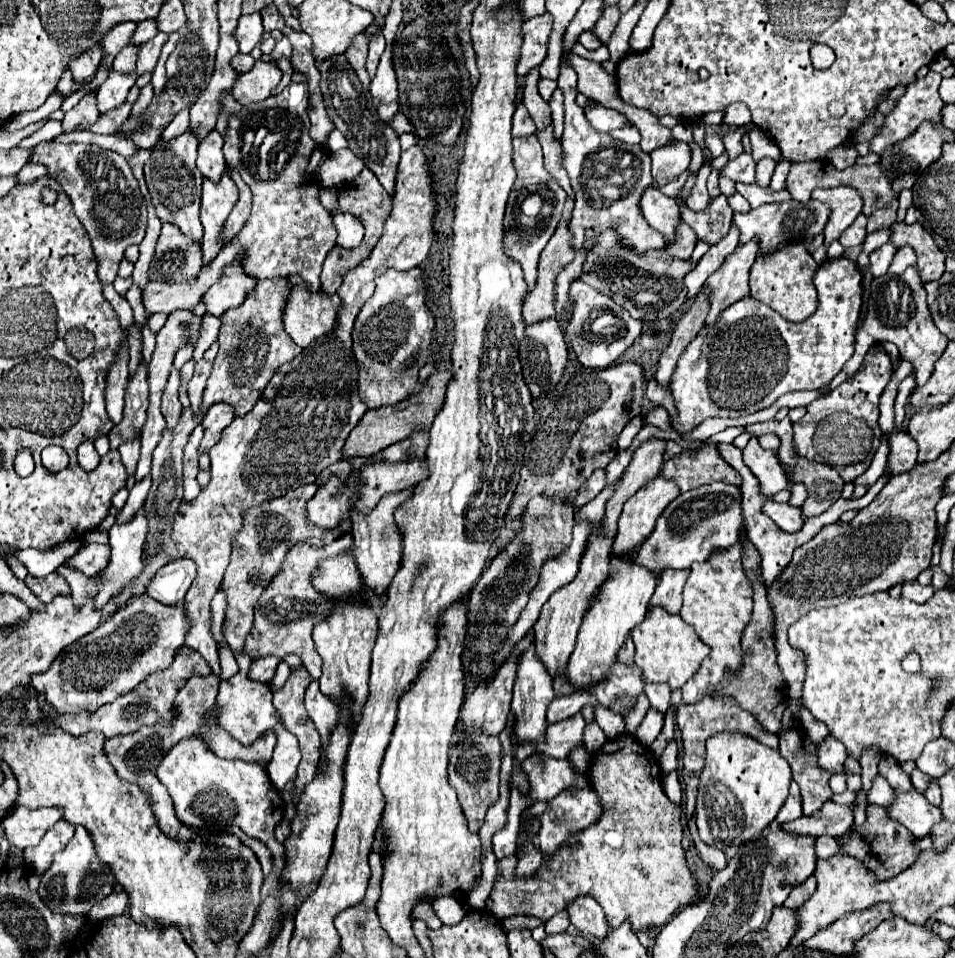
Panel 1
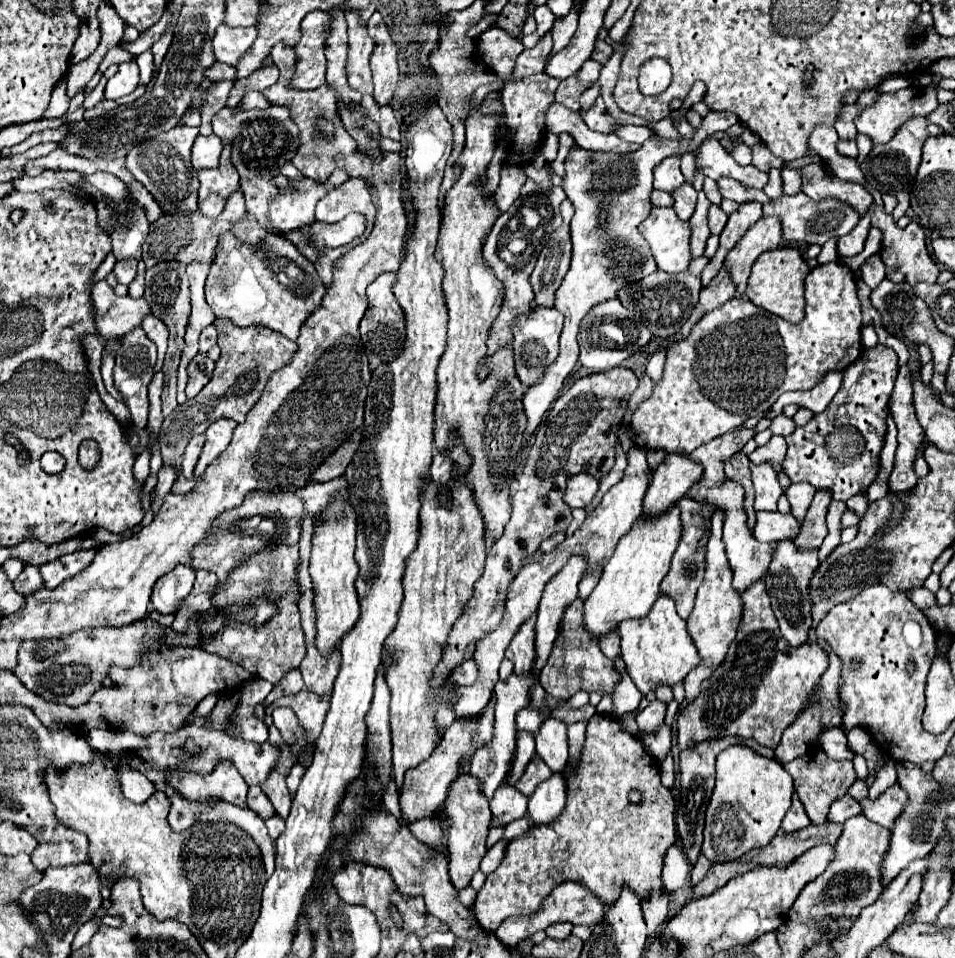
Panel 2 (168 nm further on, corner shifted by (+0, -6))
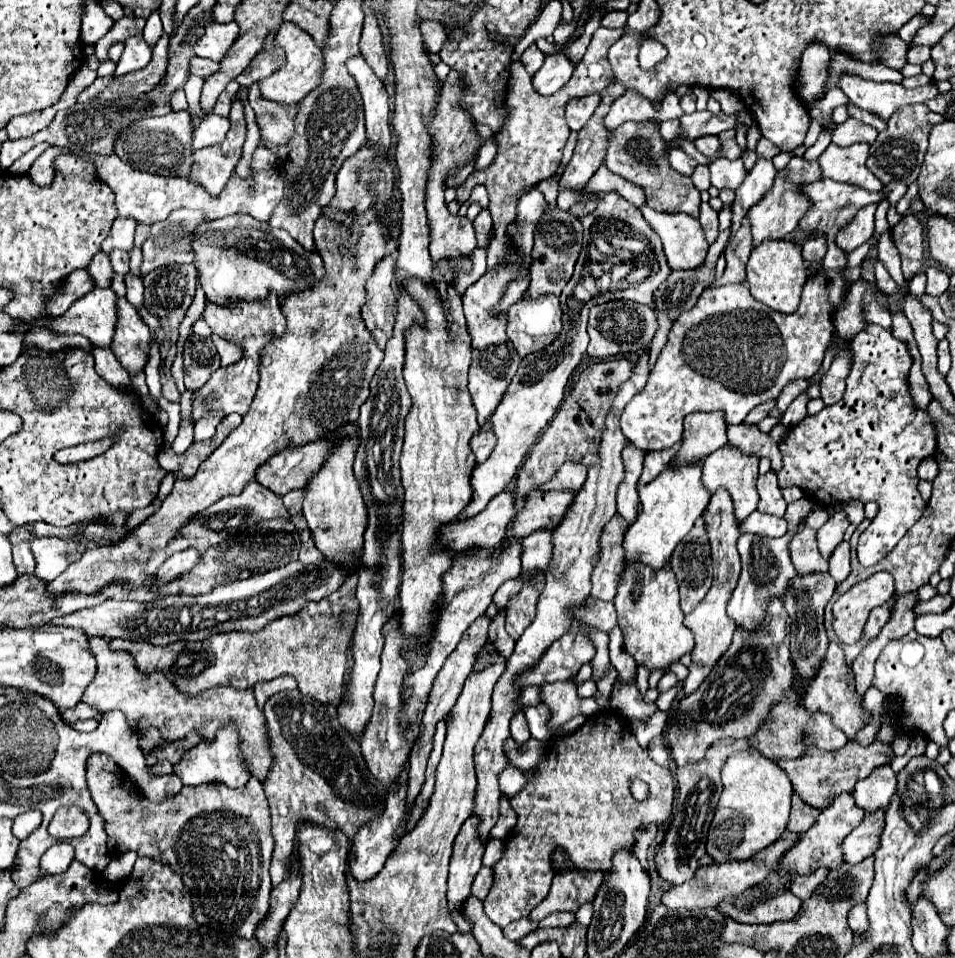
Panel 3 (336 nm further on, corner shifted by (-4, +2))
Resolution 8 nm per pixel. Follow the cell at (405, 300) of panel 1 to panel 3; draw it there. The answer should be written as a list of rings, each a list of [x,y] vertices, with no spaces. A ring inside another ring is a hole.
[[[384,265],[384,271],[374,271],[374,275],[366,281],[362,319],[380,347],[384,347],[390,339],[396,321],[396,295],[392,295],[392,285],[394,265]]]

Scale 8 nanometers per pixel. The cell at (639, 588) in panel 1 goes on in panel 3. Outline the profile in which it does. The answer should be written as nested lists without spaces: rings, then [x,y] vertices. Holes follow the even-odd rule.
[[[690,463],[684,467],[668,465],[652,483],[638,487],[638,495],[644,511],[624,535],[626,561],[642,561],[654,569],[660,569],[668,563],[674,547],[688,535],[712,497],[702,483],[702,463]]]

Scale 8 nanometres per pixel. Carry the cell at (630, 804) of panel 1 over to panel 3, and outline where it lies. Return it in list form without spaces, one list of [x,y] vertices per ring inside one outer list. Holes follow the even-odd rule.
[[[612,709],[606,713],[596,713],[590,719],[600,719],[598,723],[588,721],[572,735],[554,735],[546,741],[546,757],[536,767],[528,783],[510,799],[512,809],[518,815],[518,823],[506,839],[506,849],[502,859],[492,867],[494,885],[484,899],[486,915],[500,927],[506,927],[512,921],[528,917],[530,911],[546,897],[554,871],[550,857],[556,849],[562,849],[570,855],[572,863],[578,869],[598,869],[610,871],[610,855],[620,849],[632,849],[634,831],[648,823],[664,823],[672,815],[674,803],[674,777],[668,769],[656,765],[648,757],[648,749],[640,747],[636,737],[626,727],[624,719]],[[638,777],[648,785],[648,799],[636,801],[630,795],[630,779]]]

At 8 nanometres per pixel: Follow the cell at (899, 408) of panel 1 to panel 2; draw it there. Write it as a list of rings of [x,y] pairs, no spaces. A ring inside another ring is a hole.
[[[858,493],[858,495],[850,497],[850,499],[846,501],[846,505],[848,505],[848,509],[856,511],[858,515],[864,515],[864,511],[866,511],[866,507],[868,507],[868,499],[866,499],[866,493]]]

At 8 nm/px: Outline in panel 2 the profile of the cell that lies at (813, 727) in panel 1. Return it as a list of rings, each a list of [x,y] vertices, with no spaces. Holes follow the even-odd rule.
[[[840,727],[826,729],[818,735],[818,747],[832,759],[852,759],[854,753],[848,749],[846,733]]]

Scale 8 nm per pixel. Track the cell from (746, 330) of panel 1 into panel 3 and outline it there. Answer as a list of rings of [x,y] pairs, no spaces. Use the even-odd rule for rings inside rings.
[[[820,269],[806,281],[802,289],[800,307],[790,315],[782,315],[766,307],[764,303],[758,303],[750,295],[746,283],[704,289],[696,305],[690,311],[684,311],[674,321],[668,333],[668,343],[660,351],[644,391],[640,391],[624,407],[624,413],[620,417],[620,429],[624,437],[642,451],[668,449],[682,439],[682,421],[688,413],[722,409],[726,413],[728,425],[742,423],[744,417],[754,409],[754,405],[760,405],[768,399],[776,399],[792,379],[814,377],[834,335],[832,313],[842,303],[846,289],[848,281],[844,279],[842,271]]]

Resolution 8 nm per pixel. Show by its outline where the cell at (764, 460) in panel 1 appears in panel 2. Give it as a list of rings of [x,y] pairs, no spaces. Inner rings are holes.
[[[750,463],[750,471],[752,471],[754,489],[756,489],[754,509],[756,511],[774,511],[778,497],[784,493],[784,489],[778,483],[778,473],[772,469],[770,463],[762,463],[762,465]]]

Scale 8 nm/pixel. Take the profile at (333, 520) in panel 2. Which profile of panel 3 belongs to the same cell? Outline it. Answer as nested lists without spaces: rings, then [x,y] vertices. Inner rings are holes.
[[[356,423],[340,425],[332,433],[332,441],[336,441],[336,445],[332,447],[330,455],[326,457],[314,479],[310,479],[306,485],[302,513],[308,521],[308,529],[312,531],[316,547],[322,551],[322,555],[350,567],[352,555],[362,549],[362,535],[368,521],[360,483],[352,471],[358,447],[358,425]]]

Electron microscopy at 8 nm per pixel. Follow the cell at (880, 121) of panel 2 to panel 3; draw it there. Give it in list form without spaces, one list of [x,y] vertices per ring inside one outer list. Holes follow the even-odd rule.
[[[842,75],[838,87],[850,97],[850,103],[874,111],[882,119],[890,119],[890,115],[904,105],[924,103],[938,95],[934,81],[924,87],[904,89],[898,83],[876,83],[858,75]]]

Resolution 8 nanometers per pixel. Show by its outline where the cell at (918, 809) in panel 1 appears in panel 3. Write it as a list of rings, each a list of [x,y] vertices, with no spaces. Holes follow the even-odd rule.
[[[890,765],[876,767],[866,779],[858,781],[854,787],[854,801],[858,807],[862,807],[866,813],[872,813],[876,809],[886,809],[886,803],[890,795],[894,795],[896,787],[896,775],[890,769]]]

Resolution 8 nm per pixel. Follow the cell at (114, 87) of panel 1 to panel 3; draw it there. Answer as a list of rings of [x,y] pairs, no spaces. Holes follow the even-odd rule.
[[[134,35],[134,37],[128,37],[126,41],[126,49],[118,61],[118,67],[116,67],[116,77],[120,75],[126,75],[130,71],[136,71],[136,69],[142,69],[150,63],[152,59],[152,47],[142,39],[142,35]]]

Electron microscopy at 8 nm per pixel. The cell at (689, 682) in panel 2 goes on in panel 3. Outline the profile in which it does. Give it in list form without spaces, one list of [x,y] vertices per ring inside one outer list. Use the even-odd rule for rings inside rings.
[[[720,487],[706,511],[704,511],[704,521],[706,521],[706,531],[708,531],[708,537],[710,537],[710,547],[712,547],[712,559],[714,559],[714,583],[710,587],[710,591],[706,593],[706,597],[702,599],[702,603],[684,617],[684,625],[694,633],[694,639],[696,639],[696,645],[690,653],[692,657],[692,663],[688,667],[688,677],[684,679],[684,695],[690,695],[694,693],[702,681],[710,675],[712,667],[716,665],[716,661],[722,657],[722,653],[730,647],[732,643],[732,633],[736,629],[734,621],[726,615],[726,603],[736,587],[736,581],[738,581],[738,575],[740,575],[740,555],[736,551],[736,541],[740,537],[740,531],[738,531],[738,521],[734,517],[734,505],[732,505],[732,497],[730,493]]]

